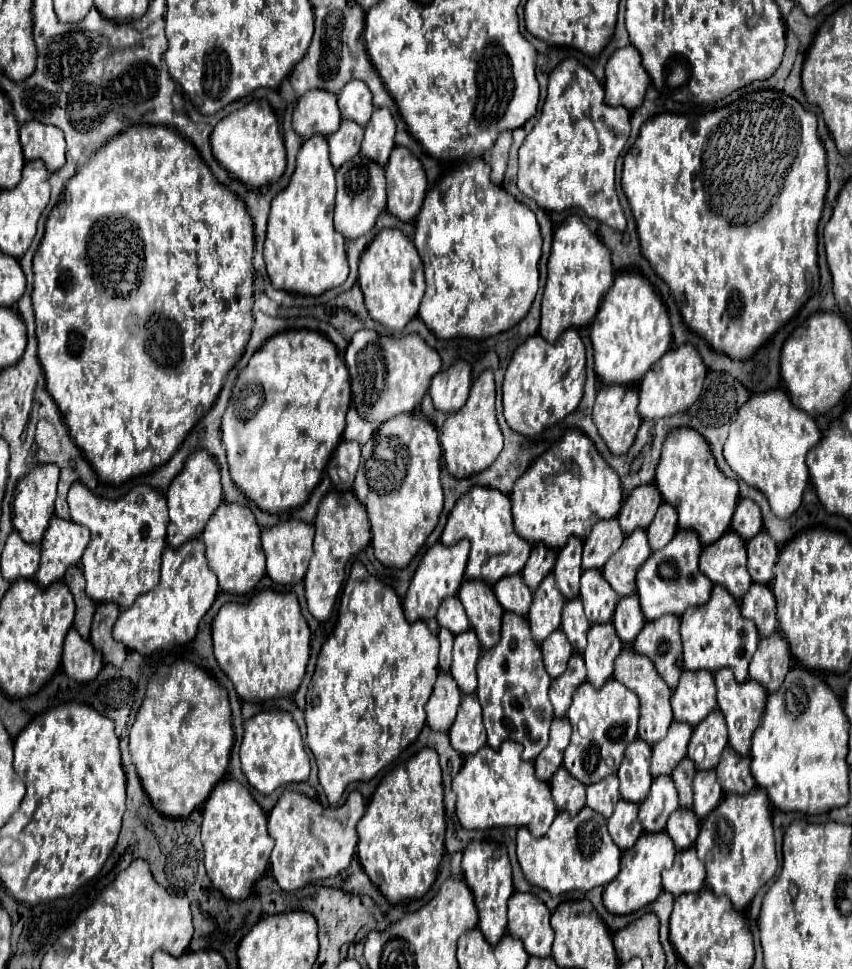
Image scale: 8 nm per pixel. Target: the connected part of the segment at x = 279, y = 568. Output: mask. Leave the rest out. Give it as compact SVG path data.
M285 520L279 526L271 526L271 530L263 530L261 544L267 556L267 574L277 584L297 584L309 566L313 556L313 536L315 528L301 520Z

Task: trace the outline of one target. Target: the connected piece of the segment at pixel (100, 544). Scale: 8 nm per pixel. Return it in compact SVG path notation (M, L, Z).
M73 482L69 490L71 520L89 528L91 542L81 558L87 580L87 594L95 602L115 602L127 610L141 594L159 584L161 552L167 534L165 496L151 486L135 486L117 500L93 494L83 482Z

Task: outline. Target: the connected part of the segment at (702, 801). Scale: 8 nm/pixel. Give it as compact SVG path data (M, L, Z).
M697 770L693 778L693 812L697 818L705 818L723 798L723 788L711 770Z

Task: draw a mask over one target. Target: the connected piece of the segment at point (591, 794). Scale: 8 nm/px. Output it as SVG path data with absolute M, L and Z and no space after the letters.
M607 776L601 782L587 786L587 806L609 818L613 814L615 804L619 802L619 782L617 776Z

